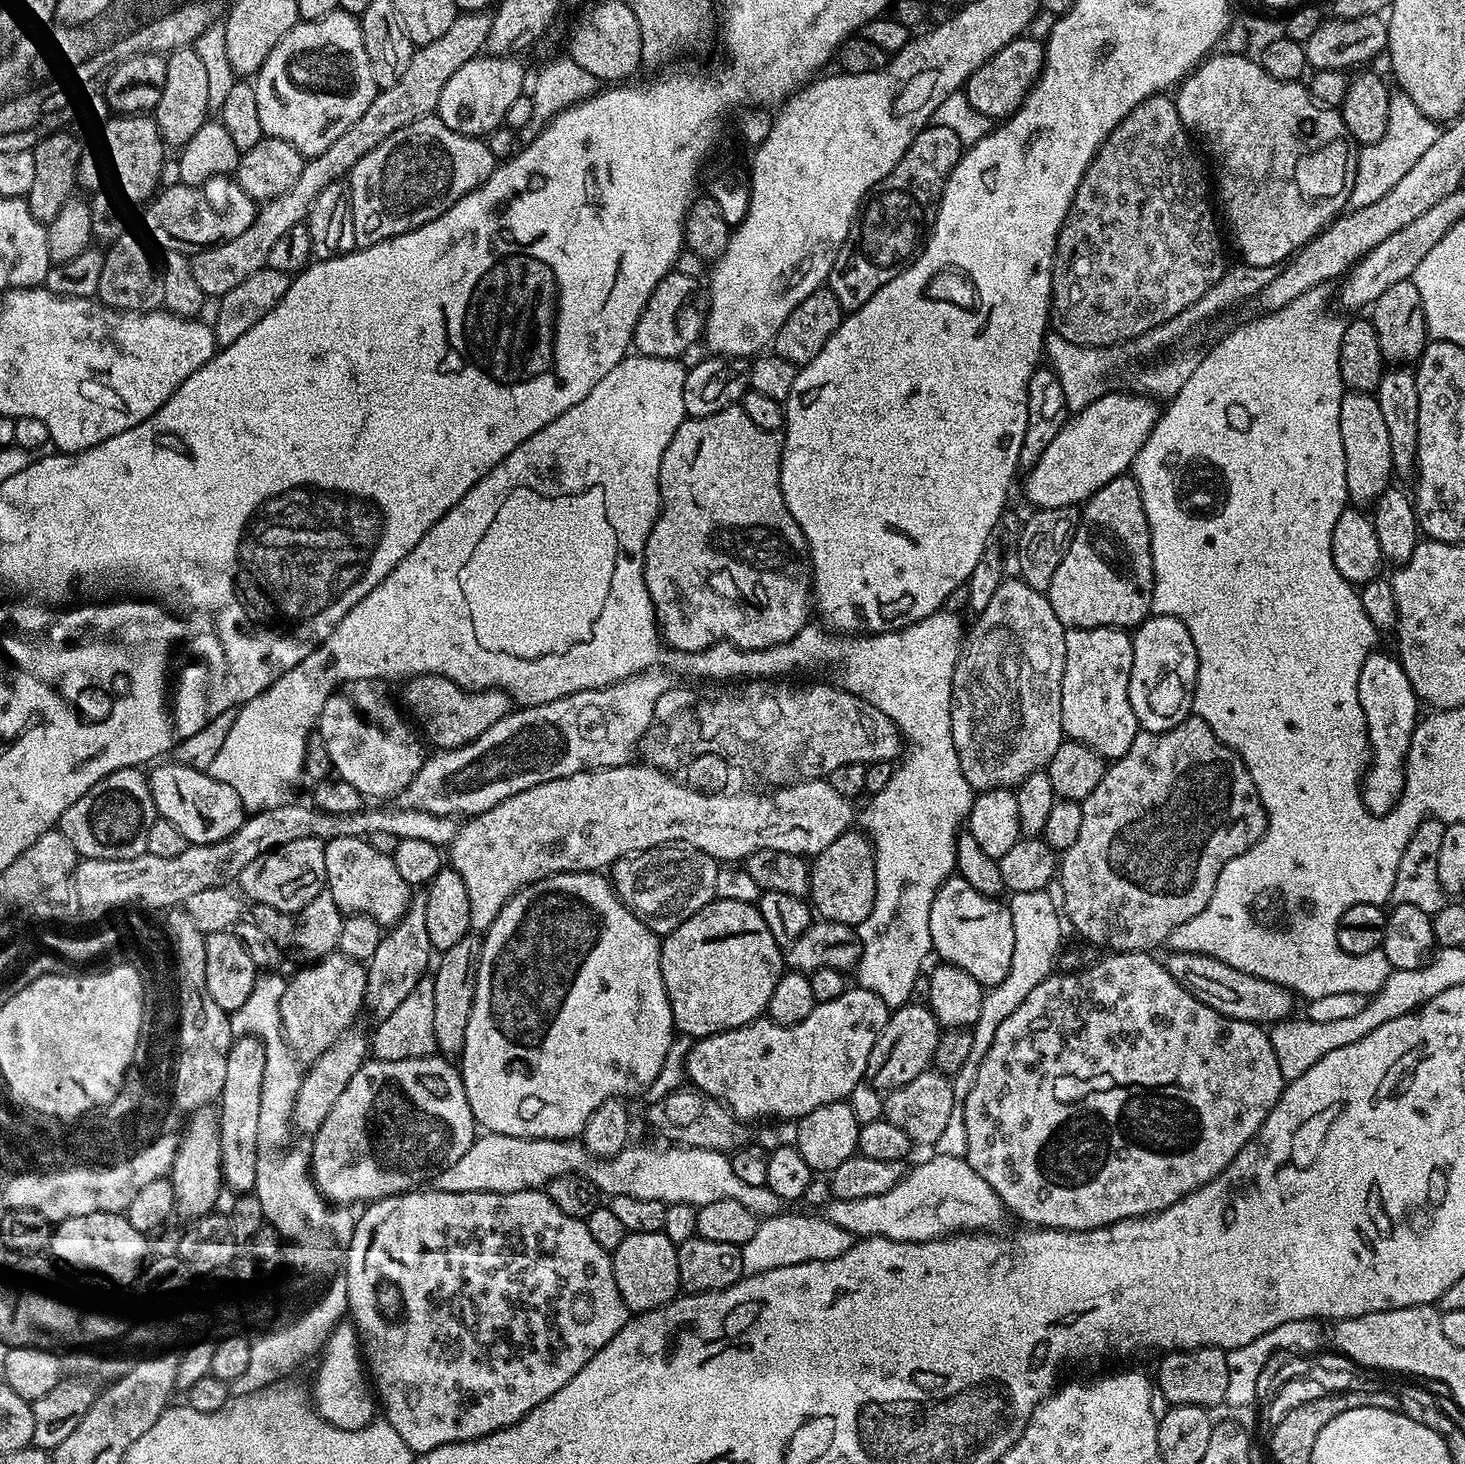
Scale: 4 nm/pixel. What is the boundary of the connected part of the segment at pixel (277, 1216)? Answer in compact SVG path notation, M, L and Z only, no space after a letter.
M276 970L256 977L254 990L250 990L250 998L238 1010L231 1013L233 1037L257 1036L266 1050L266 1074L262 1074L262 1110L258 1114L258 1174L254 1193L261 1202L265 1221L273 1224L278 1230L281 1241L279 1259L284 1260L284 1293L278 1296L278 1320L280 1325L273 1332L264 1332L257 1340L250 1343L250 1366L246 1366L246 1374L242 1378L231 1381L232 1396L254 1394L263 1388L271 1388L283 1376L288 1376L303 1360L323 1349L327 1339L331 1336L336 1325L345 1319L348 1310L348 1295L346 1294L346 1274L344 1267L348 1261L348 1247L350 1238L356 1229L356 1216L347 1207L337 1206L327 1200L316 1188L316 1181L307 1171L296 1172L300 1164L294 1157L288 1156L284 1160L283 1140L288 1131L293 1131L292 1111L294 1102L298 1098L298 1086L302 1075L301 1061L292 1053L292 1047L284 1041L284 1027L280 1021L280 1003L284 993L285 977L279 976Z

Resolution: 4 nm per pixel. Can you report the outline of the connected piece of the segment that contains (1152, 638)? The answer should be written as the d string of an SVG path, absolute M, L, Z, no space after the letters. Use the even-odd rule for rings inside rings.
M1149 615L1131 633L1134 666L1130 666L1130 706L1146 732L1165 732L1193 715L1192 699L1198 674L1198 650L1183 620Z

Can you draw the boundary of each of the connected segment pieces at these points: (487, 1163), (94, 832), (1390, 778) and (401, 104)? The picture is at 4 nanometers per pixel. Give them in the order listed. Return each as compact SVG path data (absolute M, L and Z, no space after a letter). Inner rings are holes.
M484 1132L477 1135L476 1141L470 1146L470 1150L466 1150L466 1154L462 1154L462 1158L458 1158L458 1162L454 1162L454 1166L446 1166L446 1170L438 1173L434 1181L434 1187L440 1192L449 1192L450 1194L470 1194L471 1192L531 1192L533 1190L543 1189L554 1178L562 1178L563 1176L585 1176L590 1182L594 1182L596 1189L605 1197L613 1196L629 1196L630 1198L654 1198L663 1204L690 1204L699 1206L701 1204L709 1204L710 1202L722 1202L722 1198L734 1198L734 1202L742 1202L742 1206L746 1206L746 1210L753 1212L758 1218L767 1218L769 1216L779 1216L785 1211L786 1202L782 1198L778 1198L778 1194L774 1194L774 1190L770 1190L767 1184L762 1186L750 1186L747 1182L741 1182L734 1175L734 1166L731 1159L725 1153L715 1152L714 1150L702 1150L701 1148L685 1148L683 1146L668 1146L668 1149L662 1148L633 1148L633 1146L624 1147L621 1152L606 1159L596 1159L591 1153L584 1148L579 1139L570 1140L531 1140L530 1138L518 1138L517 1136L507 1136L506 1134L498 1134L497 1132Z
M119 768L99 780L66 814L58 831L74 846L77 857L86 860L125 860L146 853L150 826L158 819L147 775L140 768Z
M1373 650L1364 657L1358 674L1358 702L1366 718L1370 749L1368 767L1362 777L1364 805L1373 816L1385 816L1404 792L1404 767L1408 764L1410 742L1418 723L1416 691L1393 653L1391 656L1388 652Z
M487 11L457 14L454 22L446 29L446 34L441 34L435 42L419 45L413 51L402 78L398 78L394 86L379 89L374 102L366 106L366 114L362 114L362 118L358 118L358 122L354 122L354 126L350 126L342 138L337 138L322 154L311 157L305 163L298 182L294 182L286 194L278 194L278 198L259 205L254 222L250 222L243 234L238 234L238 238L230 238L230 242L215 244L213 248L199 249L191 257L192 273L194 282L198 282L205 297L222 297L250 274L265 267L274 242L278 242L286 230L294 230L294 226L307 221L314 198L318 198L318 194L322 194L330 182L344 180L358 158L370 154L374 146L386 142L394 130L402 130L402 126L410 126L410 122L418 122L423 116L433 115L438 98L442 98L442 89L446 87L446 82L450 82L450 77L457 70L462 70L466 62L485 51L491 25L492 17Z

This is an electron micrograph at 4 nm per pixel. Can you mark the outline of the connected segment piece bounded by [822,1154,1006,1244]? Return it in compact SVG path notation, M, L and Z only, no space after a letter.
M929 1155L929 1160L921 1162L917 1168L909 1167L900 1181L886 1194L874 1194L870 1198L850 1198L849 1200L831 1199L822 1209L824 1219L834 1222L842 1230L846 1230L854 1238L881 1236L898 1242L926 1242L938 1240L942 1236L950 1236L962 1232L982 1232L1000 1230L1006 1217L1003 1202L990 1190L990 1185L969 1166L963 1156Z

